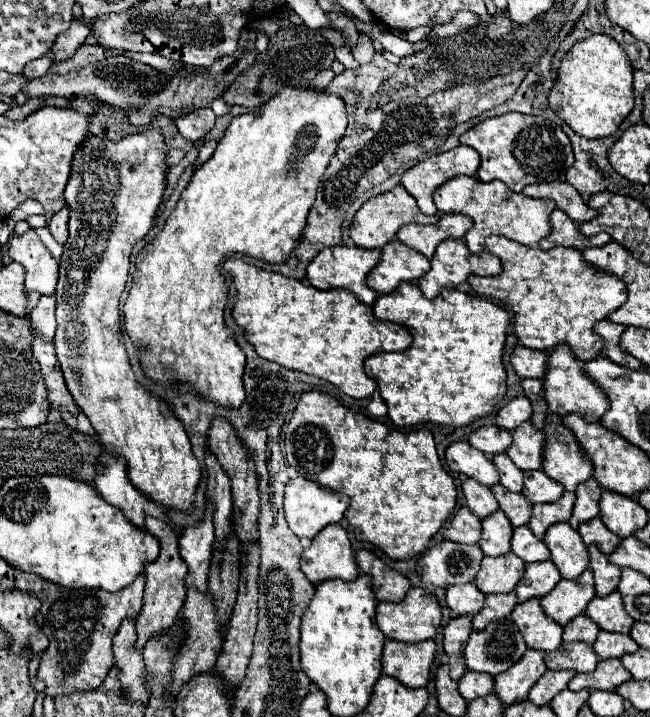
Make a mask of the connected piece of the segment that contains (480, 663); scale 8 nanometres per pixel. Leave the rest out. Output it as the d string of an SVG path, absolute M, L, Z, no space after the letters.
M511 618L491 622L481 632L471 632L463 650L467 670L497 676L515 664L527 650L519 628Z

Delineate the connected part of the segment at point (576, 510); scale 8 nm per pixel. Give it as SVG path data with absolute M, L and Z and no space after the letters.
M589 478L585 482L581 482L577 488L575 488L575 506L573 506L573 516L569 520L571 528L577 530L577 526L581 522L587 522L595 516L599 516L599 498L601 498L601 488L597 484L595 478Z

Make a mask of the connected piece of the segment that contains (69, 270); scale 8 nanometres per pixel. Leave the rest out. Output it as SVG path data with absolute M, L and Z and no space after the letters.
M147 130L141 134L129 134L119 142L107 138L87 136L79 152L73 158L73 172L65 188L65 200L71 210L69 238L65 242L65 252L59 262L59 284L57 284L57 334L55 352L61 364L65 384L79 406L79 410L89 418L95 428L101 448L113 456L127 462L127 476L143 492L151 496L157 504L173 510L191 510L197 484L201 480L201 468L191 452L191 442L183 430L183 424L173 416L169 406L155 396L147 394L131 370L121 332L121 312L119 298L127 282L129 256L133 244L143 240L153 226L155 212L163 200L167 164L167 146L159 130Z

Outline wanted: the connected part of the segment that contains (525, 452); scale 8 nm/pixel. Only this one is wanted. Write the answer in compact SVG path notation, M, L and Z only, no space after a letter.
M527 422L515 428L511 434L513 442L511 448L507 448L507 456L513 460L513 464L521 470L539 470L545 446L543 432Z

